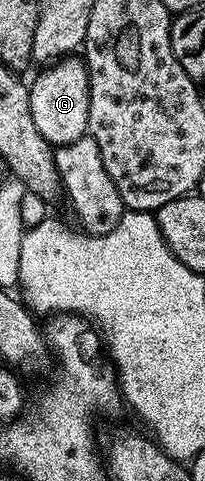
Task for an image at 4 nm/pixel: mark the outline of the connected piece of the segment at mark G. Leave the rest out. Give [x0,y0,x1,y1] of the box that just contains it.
[28,56,89,148]

